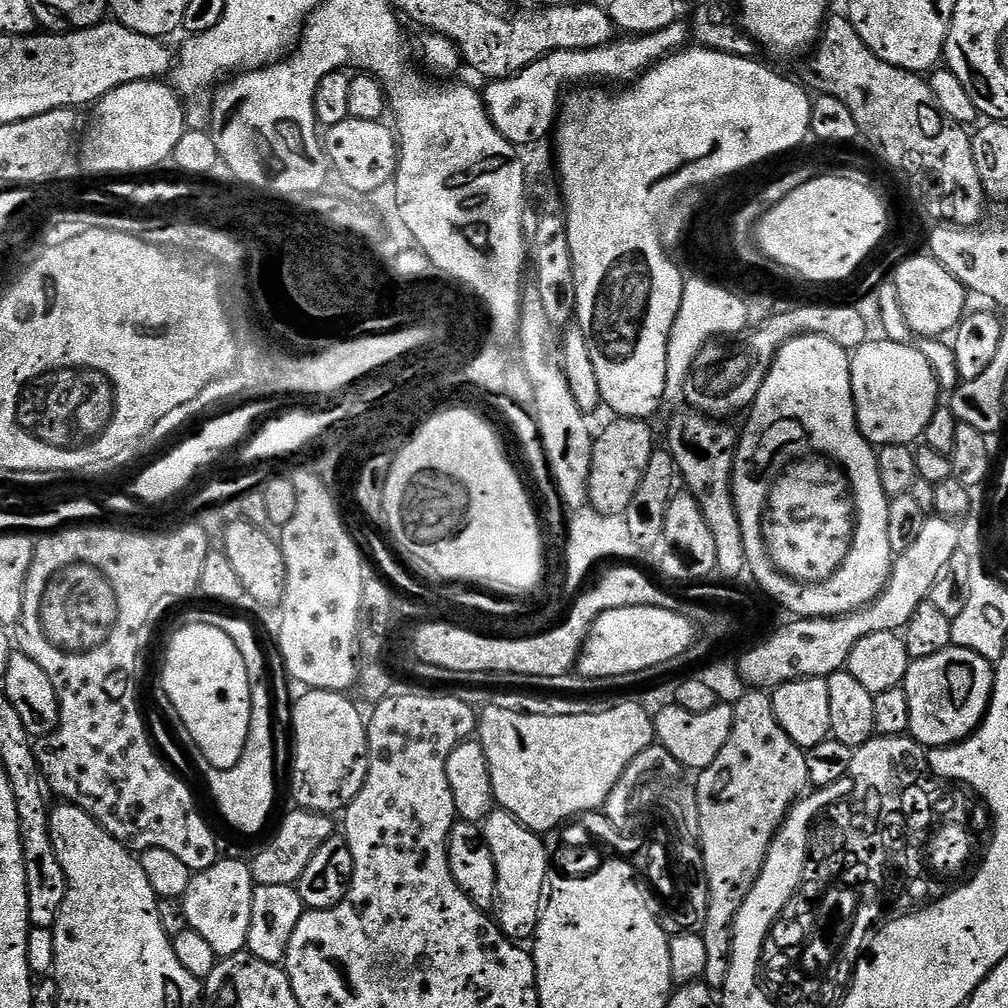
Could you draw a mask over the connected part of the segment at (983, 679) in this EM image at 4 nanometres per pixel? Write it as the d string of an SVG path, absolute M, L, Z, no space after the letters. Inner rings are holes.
M953 647L909 663L902 681L902 691L908 704L907 735L921 749L946 748L968 739L988 709L989 673L972 673L968 660L969 653L963 648Z

